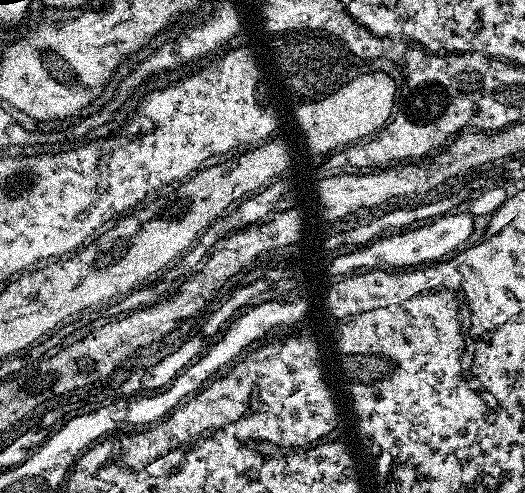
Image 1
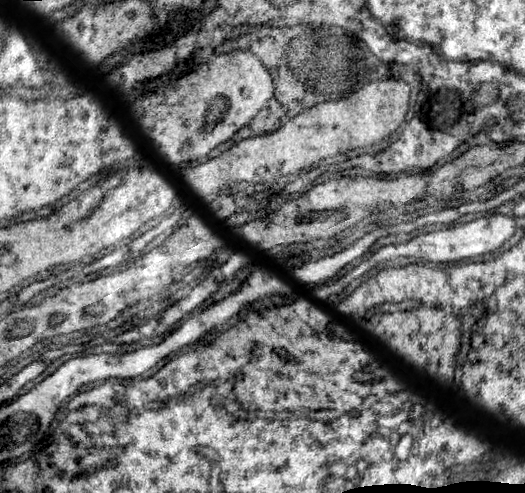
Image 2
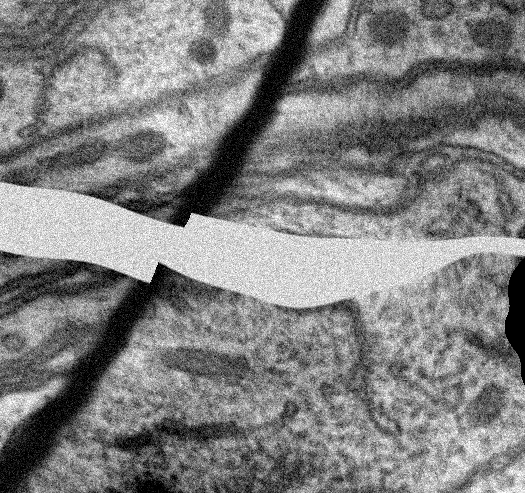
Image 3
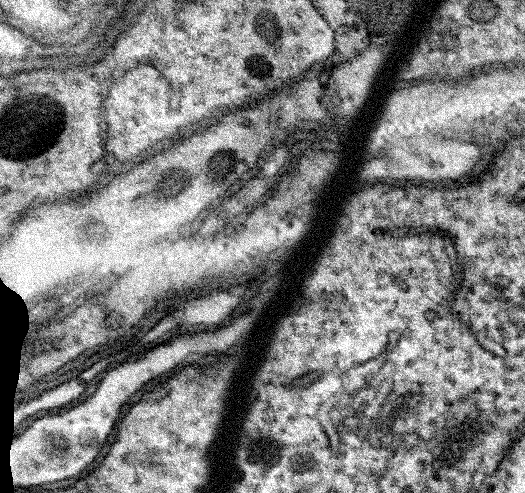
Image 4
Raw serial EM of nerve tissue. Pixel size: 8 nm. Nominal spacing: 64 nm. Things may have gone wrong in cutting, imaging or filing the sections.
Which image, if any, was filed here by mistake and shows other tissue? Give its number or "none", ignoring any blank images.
none

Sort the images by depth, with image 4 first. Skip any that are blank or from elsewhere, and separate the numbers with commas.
4, 3, 1, 2

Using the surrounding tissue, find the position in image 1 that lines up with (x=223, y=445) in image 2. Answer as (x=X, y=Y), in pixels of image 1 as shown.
(x=265, y=472)

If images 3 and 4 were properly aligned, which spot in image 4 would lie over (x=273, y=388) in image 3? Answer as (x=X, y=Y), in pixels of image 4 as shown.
(x=373, y=319)

